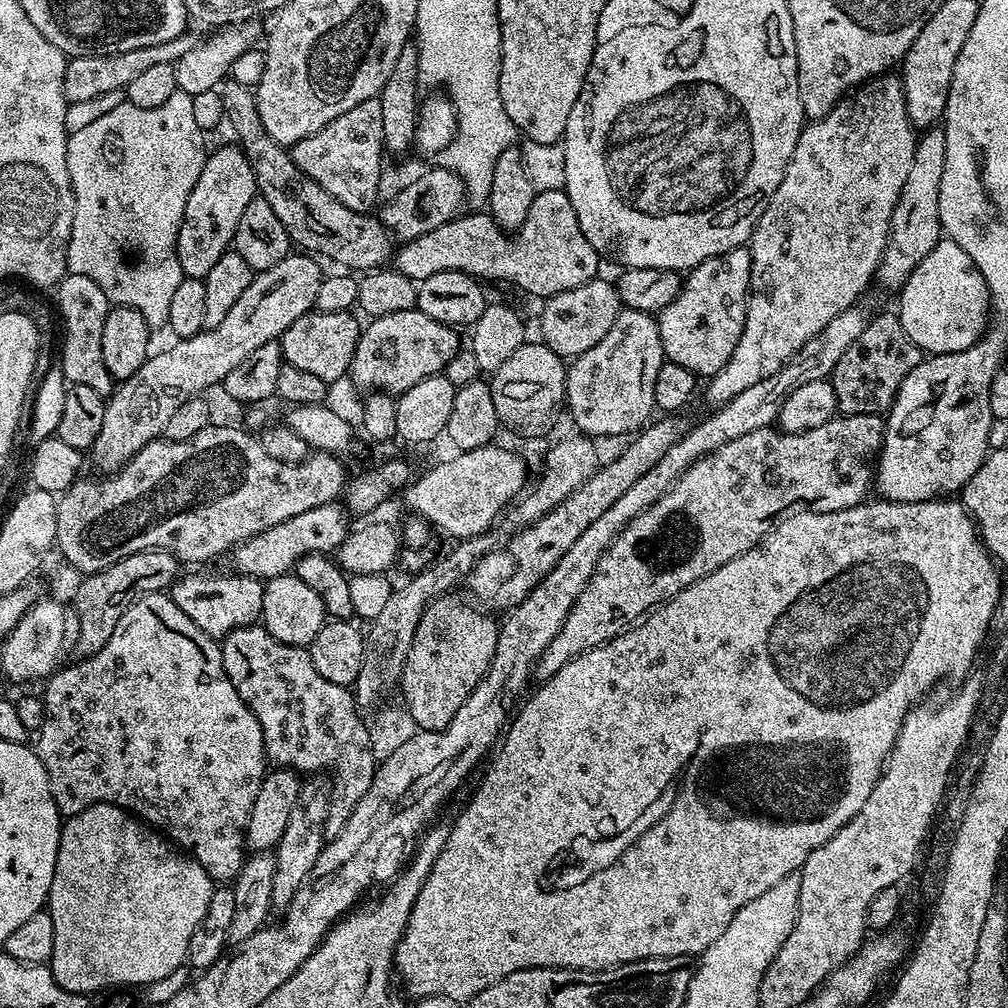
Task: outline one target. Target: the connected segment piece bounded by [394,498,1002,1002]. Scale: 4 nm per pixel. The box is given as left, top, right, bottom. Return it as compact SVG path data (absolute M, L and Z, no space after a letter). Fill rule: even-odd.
M872 498L850 510L838 510L837 512L796 510L777 520L770 531L753 548L738 554L738 558L730 558L730 562L718 566L718 570L698 578L698 582L686 586L677 596L664 601L655 610L649 611L639 623L621 632L614 639L607 640L597 648L587 648L585 652L578 654L578 658L566 662L566 666L562 666L558 674L543 681L539 685L540 689L528 701L525 699L519 705L520 713L518 713L518 708L515 715L511 717L499 741L498 751L491 757L492 765L485 770L484 777L481 778L480 785L477 786L476 793L472 796L472 801L461 810L460 817L456 821L451 821L446 846L442 854L438 854L422 890L418 890L414 910L410 910L408 925L396 947L394 972L399 983L400 980L404 983L403 991L409 997L412 995L412 998L445 996L467 1002L474 999L482 990L486 990L486 986L494 986L494 982L502 982L506 974L514 974L519 968L581 968L583 972L602 972L605 968L614 968L618 964L629 964L635 960L648 960L652 956L654 958L699 957L700 953L705 952L722 935L722 930L730 926L734 914L738 914L738 910L742 910L746 902L754 902L758 894L766 894L766 890L770 890L770 886L778 886L782 878L799 873L811 852L825 844L830 838L834 838L834 834L842 830L842 826L850 822L850 818L854 818L858 810L862 810L866 798L870 798L870 790L880 780L880 771L888 761L888 755L898 738L898 730L909 708L925 694L931 693L928 691L939 680L953 676L956 682L960 682L971 673L968 671L971 670L972 663L975 662L976 655L979 654L980 647L983 646L984 639L988 636L988 627L991 626L992 620L994 624L998 616L1002 587L1000 579L1002 576L998 571L997 561L988 555L984 541L980 539L975 520L959 499L941 498L903 504L883 498Z

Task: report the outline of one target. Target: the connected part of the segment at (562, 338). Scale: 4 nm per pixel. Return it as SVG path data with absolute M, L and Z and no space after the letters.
M603 278L591 280L582 286L574 286L574 290L562 290L562 294L547 297L543 304L544 309L540 312L543 343L561 358L581 356L583 352L590 350L590 346L602 342L610 326L614 326L614 318L618 318L622 307L615 283L611 279Z

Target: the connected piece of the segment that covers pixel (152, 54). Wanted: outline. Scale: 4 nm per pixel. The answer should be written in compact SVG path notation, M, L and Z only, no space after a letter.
M185 30L170 42L158 42L158 46L138 46L138 50L126 50L118 54L98 54L97 56L73 56L64 65L64 99L68 104L86 102L86 98L98 98L98 94L110 94L127 89L129 82L140 72L162 64L176 64L178 58L198 43L191 31Z

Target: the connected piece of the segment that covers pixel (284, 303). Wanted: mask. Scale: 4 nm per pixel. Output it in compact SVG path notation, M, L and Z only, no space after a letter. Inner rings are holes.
M289 254L278 266L253 275L242 298L234 302L234 307L218 326L205 328L185 340L176 340L169 352L149 355L148 361L107 397L102 430L98 430L98 438L90 449L91 463L93 460L104 474L118 471L142 446L163 437L170 414L174 414L182 402L199 397L215 384L217 387L226 374L253 350L258 350L258 346L279 340L294 318L302 318L302 314L313 311L322 279L319 263L319 259L308 254Z

